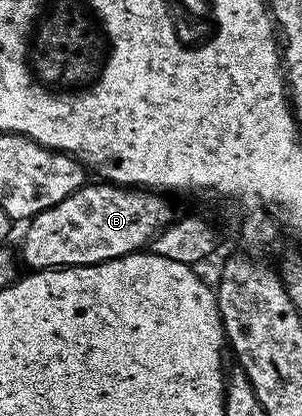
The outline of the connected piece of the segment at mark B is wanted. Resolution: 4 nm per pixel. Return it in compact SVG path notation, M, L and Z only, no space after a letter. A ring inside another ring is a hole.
M100 181L98 185L99 186L91 186L91 184L84 184L77 192L65 196L65 200L61 200L61 204L53 204L53 208L45 208L45 212L41 212L36 218L32 218L26 223L27 231L23 234L23 254L21 250L22 265L24 262L27 268L31 270L54 270L61 266L88 266L89 264L97 264L105 260L120 258L126 254L142 251L144 247L150 243L151 239L156 238L156 236L173 220L170 204L163 199L164 195L162 193L156 192L154 189L136 188L134 186L117 186L113 182L105 181Z

